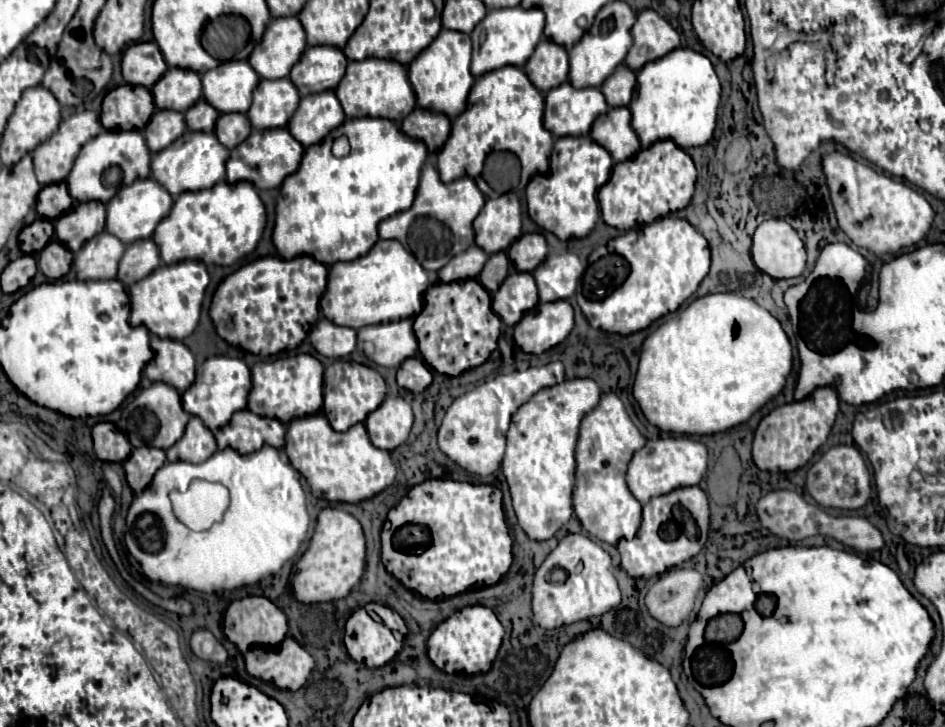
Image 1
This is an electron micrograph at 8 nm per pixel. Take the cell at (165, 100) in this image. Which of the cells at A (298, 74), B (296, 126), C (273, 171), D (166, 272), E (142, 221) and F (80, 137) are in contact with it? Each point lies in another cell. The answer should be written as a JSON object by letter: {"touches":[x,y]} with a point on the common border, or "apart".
{"A":"apart","B":"apart","C":"apart","D":"apart","E":"apart","F":"apart"}

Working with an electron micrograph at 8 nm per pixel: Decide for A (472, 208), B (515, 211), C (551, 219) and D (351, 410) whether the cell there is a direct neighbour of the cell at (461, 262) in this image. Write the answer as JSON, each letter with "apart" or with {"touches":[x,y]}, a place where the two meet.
{"A":{"touches":[453,256]},"B":{"touches":[482,248]},"C":"apart","D":"apart"}

